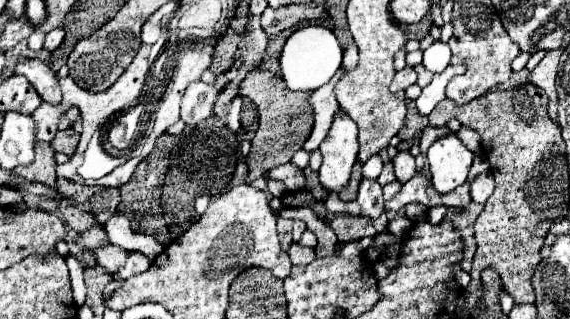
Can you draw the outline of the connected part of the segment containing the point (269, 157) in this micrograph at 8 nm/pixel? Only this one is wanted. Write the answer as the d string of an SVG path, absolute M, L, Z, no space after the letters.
M255 67L247 71L245 79L239 85L239 93L249 97L259 109L259 129L251 141L251 151L247 155L249 177L247 183L263 177L269 169L285 165L295 151L299 151L313 127L313 109L307 101L309 93L289 91L285 83L269 69Z

